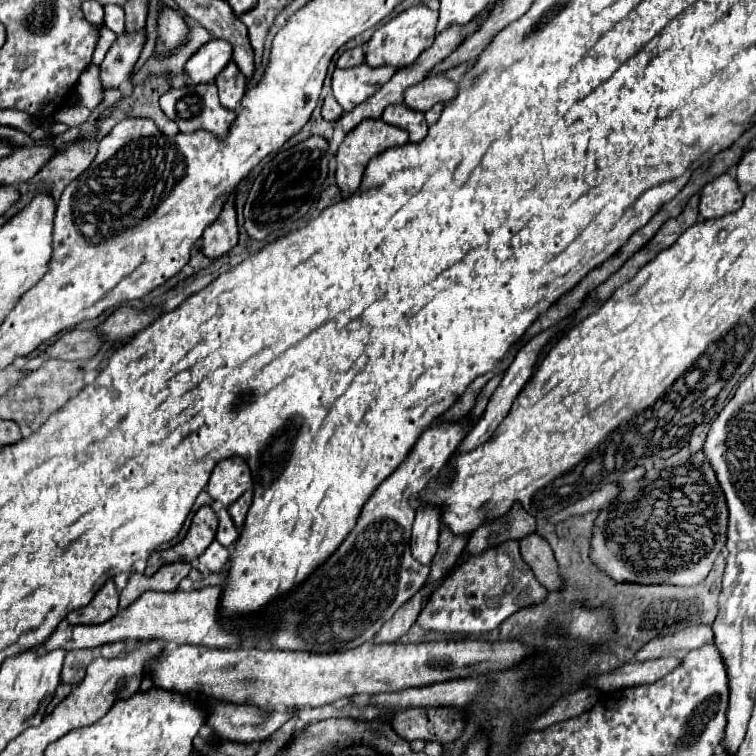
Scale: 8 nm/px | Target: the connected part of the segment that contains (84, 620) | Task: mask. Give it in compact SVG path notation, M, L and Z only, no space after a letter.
M109 579L101 587L101 591L97 591L93 601L83 609L71 611L67 615L67 621L73 625L97 625L109 621L113 615L117 615L117 611L119 611L119 593L115 589L113 579Z

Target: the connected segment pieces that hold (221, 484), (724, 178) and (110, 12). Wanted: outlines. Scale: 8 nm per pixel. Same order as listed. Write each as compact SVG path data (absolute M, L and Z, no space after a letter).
M241 457L219 461L207 485L207 493L211 495L211 499L223 503L223 507L235 503L237 497L241 497L247 489L253 489L253 479L247 463Z
M723 173L701 189L699 215L703 219L725 217L741 207L743 197L745 195L739 191L737 181L729 173Z
M105 7L105 27L109 27L113 33L121 35L123 33L123 25L125 25L125 17L123 17L123 9L119 7Z

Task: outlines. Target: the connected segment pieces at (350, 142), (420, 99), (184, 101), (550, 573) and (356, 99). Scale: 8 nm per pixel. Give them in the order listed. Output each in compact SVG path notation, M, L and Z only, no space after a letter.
M365 119L363 123L359 123L353 131L349 131L343 139L343 143L339 145L339 151L337 151L337 185L339 189L343 191L343 197L351 195L359 183L361 183L361 175L363 175L363 169L365 165L369 163L371 157L383 153L385 149L389 147L395 147L395 145L405 145L409 139L407 139L407 131L401 129L401 127L395 127L395 125L389 125L389 123L383 123L383 119Z
M437 73L433 77L427 77L425 81L409 87L405 91L405 105L415 111L427 111L439 101L443 101L443 103L451 101L455 97L455 91L457 91L457 85Z
M209 83L209 85L197 85L197 87L173 87L169 89L161 99L161 109L165 111L165 115L175 121L179 125L179 129L183 133L193 133L193 131L199 131L199 129L205 129L213 135L217 135L219 139L223 139L229 129L231 129L231 123L235 121L235 111L231 109L225 109L221 103L219 103L219 97L217 97L217 85L215 83Z
M527 535L519 541L521 557L533 569L537 581L547 589L559 589L561 579L557 575L557 561L549 543L541 535Z
M357 65L351 69L333 71L333 95L343 111L355 109L369 95L377 93L395 73L395 67Z

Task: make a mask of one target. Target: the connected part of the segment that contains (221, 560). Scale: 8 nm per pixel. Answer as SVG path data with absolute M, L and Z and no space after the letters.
M213 541L209 549L199 557L199 569L201 571L221 571L227 565L227 561L229 561L227 549L219 541Z

